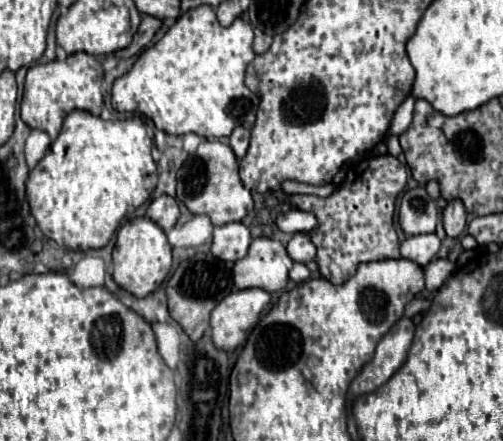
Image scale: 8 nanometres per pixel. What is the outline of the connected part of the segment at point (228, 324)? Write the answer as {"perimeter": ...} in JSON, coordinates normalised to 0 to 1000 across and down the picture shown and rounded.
{"perimeter":[[[483,655],[455,664],[419,705],[419,755],[431,791],[463,796],[483,773],[491,751],[511,732],[519,705],[535,692],[539,669],[523,655]]]}

